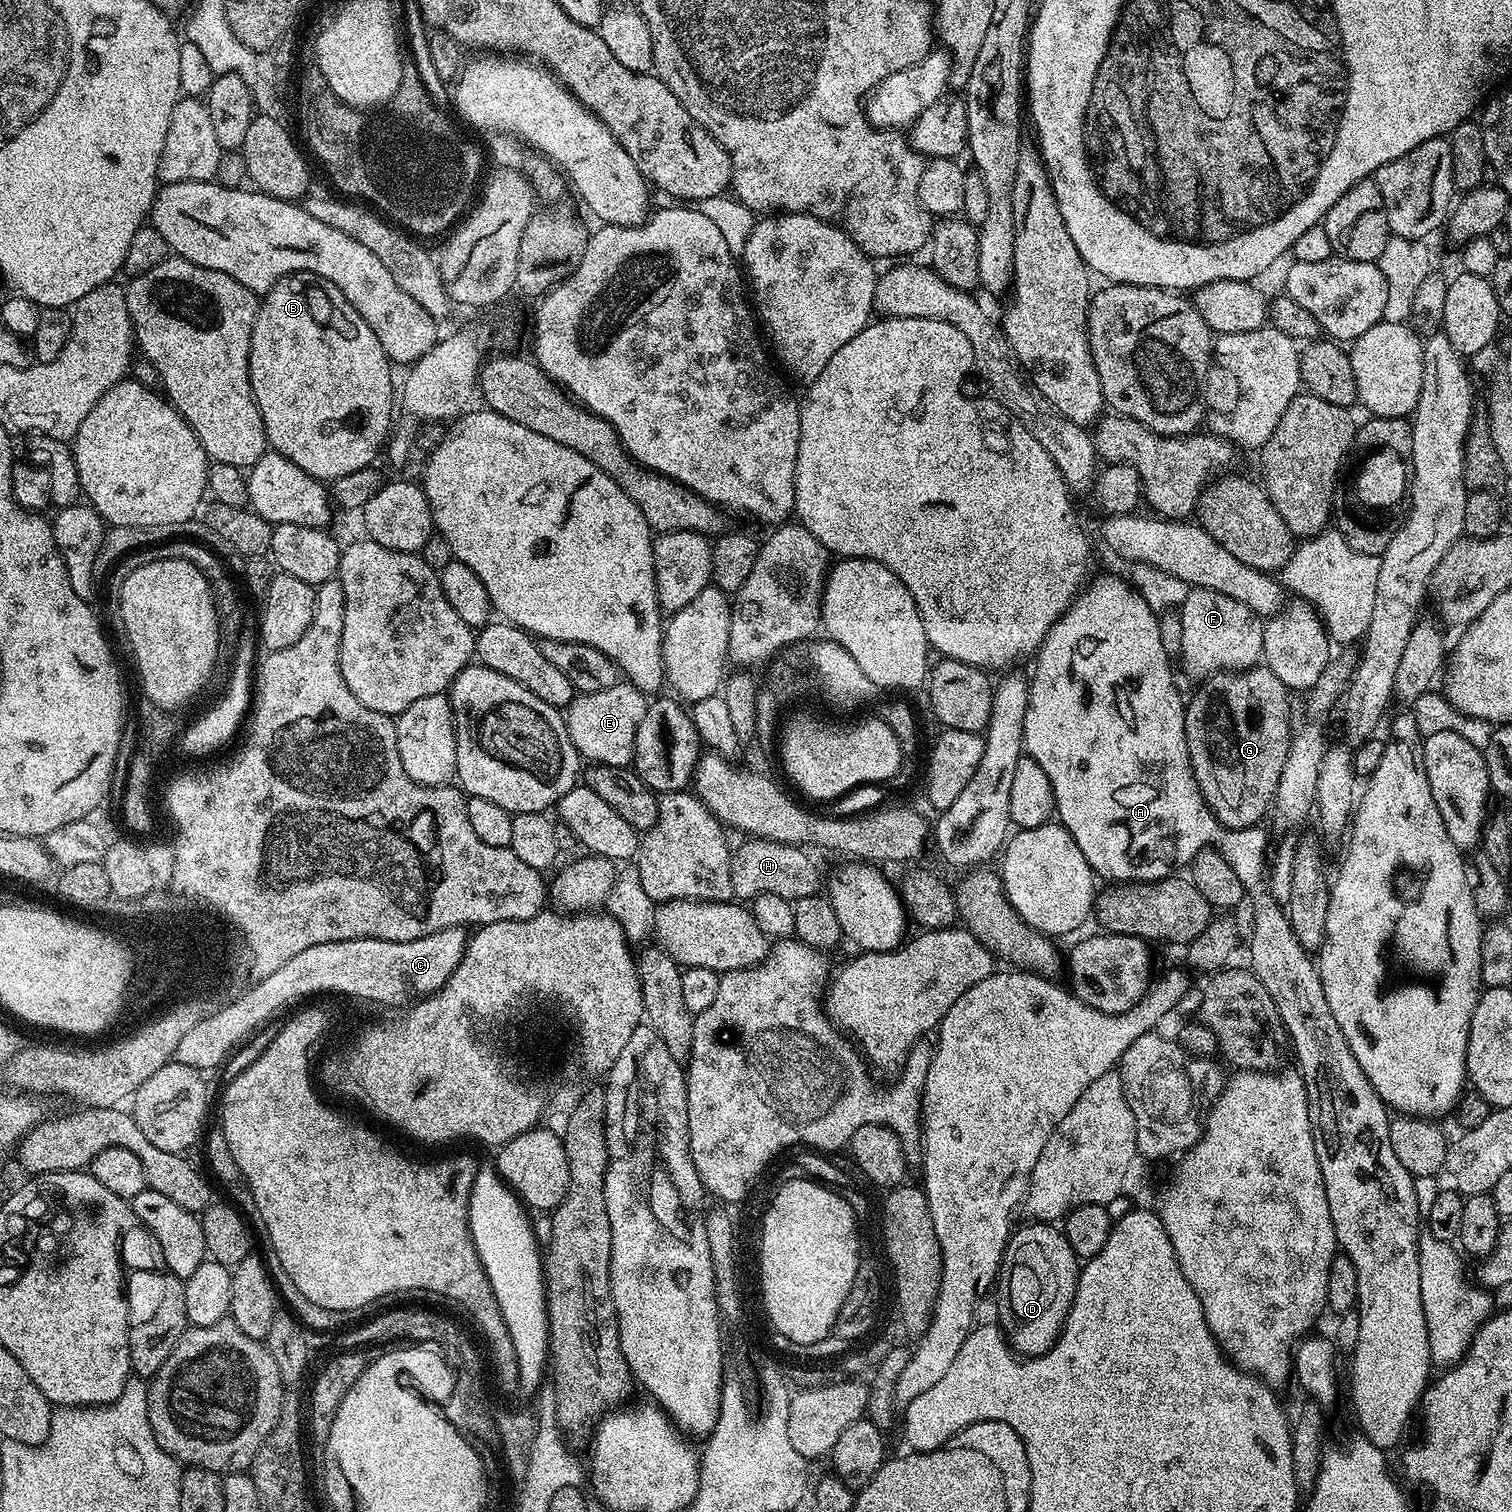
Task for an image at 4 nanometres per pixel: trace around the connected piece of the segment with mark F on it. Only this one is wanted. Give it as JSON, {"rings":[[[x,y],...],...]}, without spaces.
{"rings":[[[1192,588],[1178,611],[1182,622],[1179,659],[1184,660],[1184,668],[1190,675],[1207,678],[1215,672],[1254,668],[1261,663],[1265,621],[1242,606],[1242,602],[1234,602],[1234,598],[1214,590]]]}

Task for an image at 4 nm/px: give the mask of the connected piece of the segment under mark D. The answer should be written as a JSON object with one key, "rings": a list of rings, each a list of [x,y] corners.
{"rings":[[[1048,1222],[1028,1223],[1032,1224],[1026,1225],[1021,1232],[1020,1229],[1013,1231],[1005,1247],[1004,1262],[1000,1265],[998,1287],[995,1289],[996,1312],[1000,1315],[999,1327],[1004,1329],[1004,1335],[1017,1353],[1041,1356],[1056,1345],[1057,1338],[1064,1331],[1064,1323],[1074,1302],[1082,1264],[1059,1227]]]}

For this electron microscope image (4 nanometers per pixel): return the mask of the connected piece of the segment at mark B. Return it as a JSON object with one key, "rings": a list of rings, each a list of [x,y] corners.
{"rings":[[[293,272],[291,276],[283,276],[281,280],[268,292],[263,293],[256,309],[256,321],[252,331],[252,341],[250,342],[250,358],[248,359],[248,373],[252,383],[252,393],[256,399],[258,410],[262,414],[264,423],[264,434],[273,452],[281,452],[294,466],[306,470],[315,480],[321,482],[331,482],[342,478],[346,474],[354,474],[354,470],[362,470],[373,463],[372,459],[376,455],[381,455],[386,441],[394,428],[394,388],[392,392],[392,371],[393,365],[390,363],[386,350],[382,350],[382,342],[378,342],[378,334],[370,330],[366,324],[366,318],[350,306],[346,294],[334,286],[334,282],[326,282],[319,276],[309,272]]]}

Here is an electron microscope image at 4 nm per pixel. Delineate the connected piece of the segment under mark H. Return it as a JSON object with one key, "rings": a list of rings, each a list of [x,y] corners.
{"rings":[[[745,839],[741,848],[732,853],[732,895],[737,901],[751,902],[758,894],[778,894],[795,902],[798,898],[817,895],[820,888],[820,872],[807,856],[803,847],[783,844],[773,840]]]}

